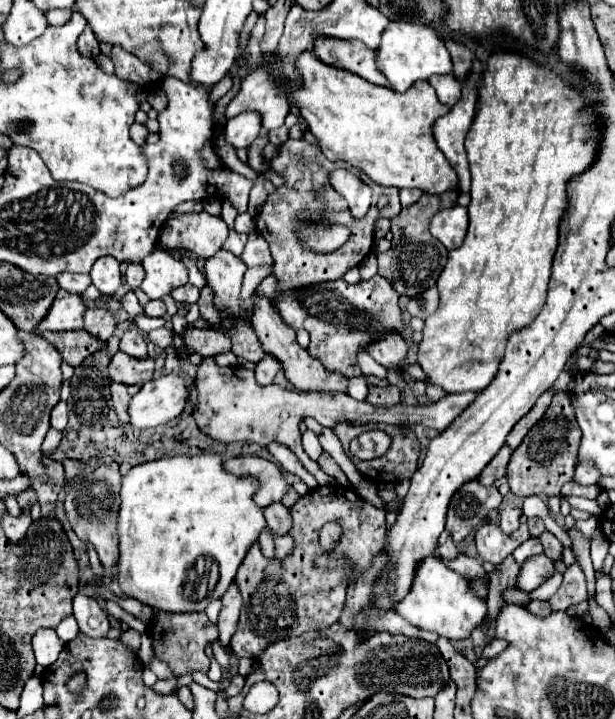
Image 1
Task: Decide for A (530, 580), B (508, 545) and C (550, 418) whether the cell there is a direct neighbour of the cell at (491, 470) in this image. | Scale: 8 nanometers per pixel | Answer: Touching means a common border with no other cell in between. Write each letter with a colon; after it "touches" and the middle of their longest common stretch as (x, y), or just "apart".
A: apart
B: apart
C: touches (508, 462)

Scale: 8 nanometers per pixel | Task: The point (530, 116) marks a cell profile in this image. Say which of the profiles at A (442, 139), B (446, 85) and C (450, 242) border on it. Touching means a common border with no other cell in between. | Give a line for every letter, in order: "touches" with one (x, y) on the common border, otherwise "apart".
A: touches (470, 129)
B: apart
C: touches (466, 231)

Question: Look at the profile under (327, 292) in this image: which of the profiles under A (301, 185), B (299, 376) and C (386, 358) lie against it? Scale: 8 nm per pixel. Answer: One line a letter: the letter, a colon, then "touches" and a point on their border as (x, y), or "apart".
A: touches (300, 287)
B: touches (324, 365)
C: touches (381, 335)

